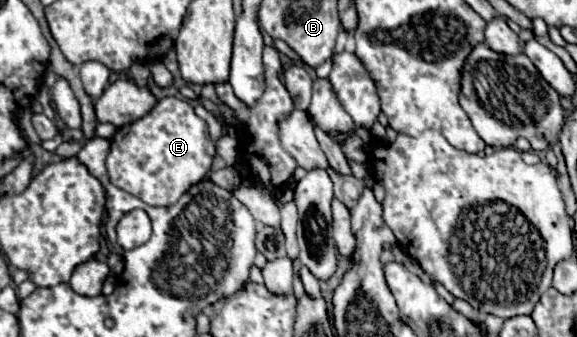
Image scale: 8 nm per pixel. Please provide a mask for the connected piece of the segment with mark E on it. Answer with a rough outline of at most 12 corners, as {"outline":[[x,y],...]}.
{"outline":[[163,98],[111,140],[111,182],[175,204],[211,170],[207,122]]}

